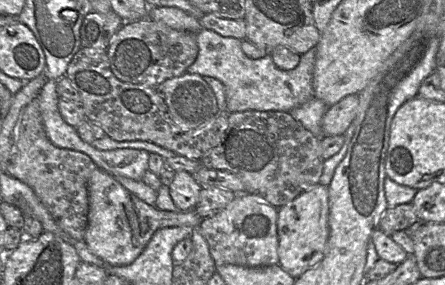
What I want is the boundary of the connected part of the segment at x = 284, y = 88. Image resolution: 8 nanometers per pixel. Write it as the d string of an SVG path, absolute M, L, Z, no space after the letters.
M202 29L196 34L199 53L187 72L201 77L218 79L224 86L226 110L229 113L246 110L290 112L309 101L314 96L314 68L317 48L312 48L301 56L301 61L292 70L282 70L274 62L272 51L265 57L252 59L242 50L242 40L223 37L212 30Z

